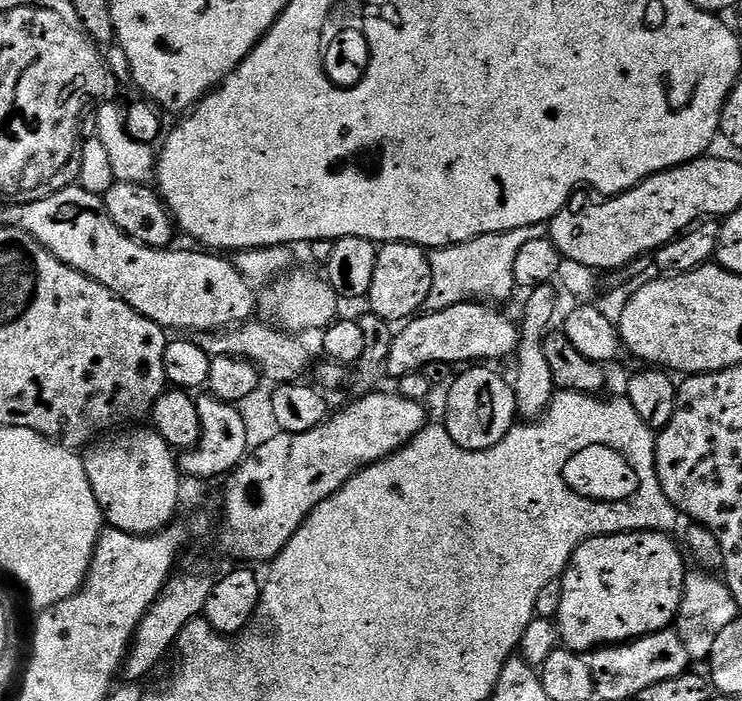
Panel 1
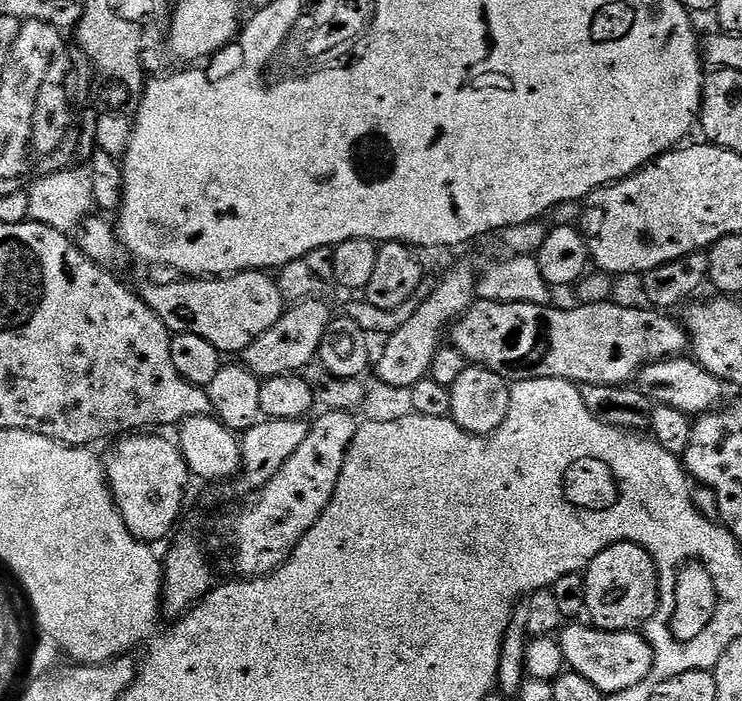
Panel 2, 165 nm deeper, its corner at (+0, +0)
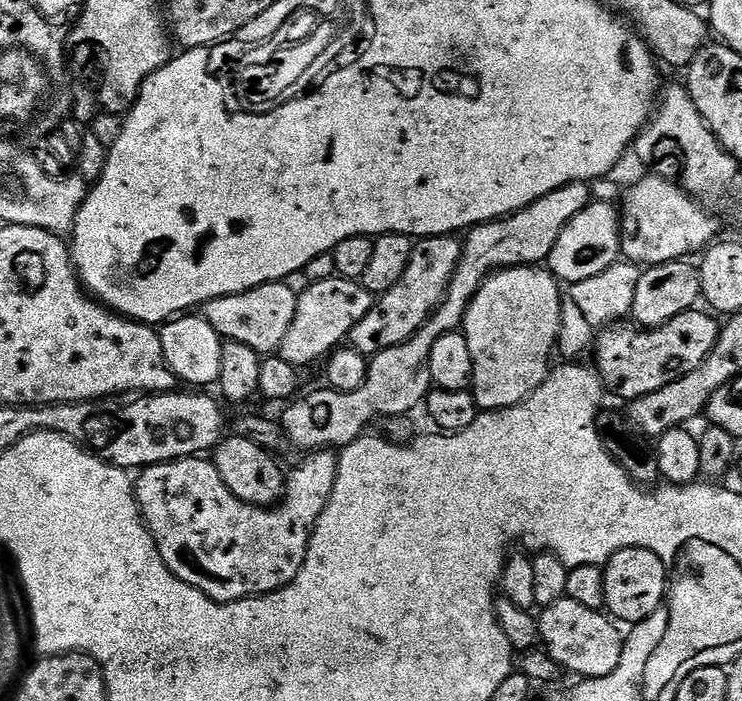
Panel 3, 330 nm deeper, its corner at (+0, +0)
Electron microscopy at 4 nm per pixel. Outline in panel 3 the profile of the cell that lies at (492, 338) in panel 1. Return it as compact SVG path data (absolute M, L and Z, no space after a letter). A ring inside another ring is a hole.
M700 311L678 314L678 318L670 318L670 322L660 328L645 330L621 322L603 329L594 345L595 367L601 381L607 387L609 384L624 402L631 402L646 394L654 394L654 390L662 390L662 386L670 386L670 382L698 370L706 354L714 350L714 342L718 342L721 329L715 315Z

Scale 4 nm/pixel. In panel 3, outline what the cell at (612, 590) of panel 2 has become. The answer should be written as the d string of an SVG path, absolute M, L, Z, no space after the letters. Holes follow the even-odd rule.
M623 548L611 556L602 569L605 588L603 607L613 621L635 626L661 611L668 594L668 572L658 554L645 548Z

